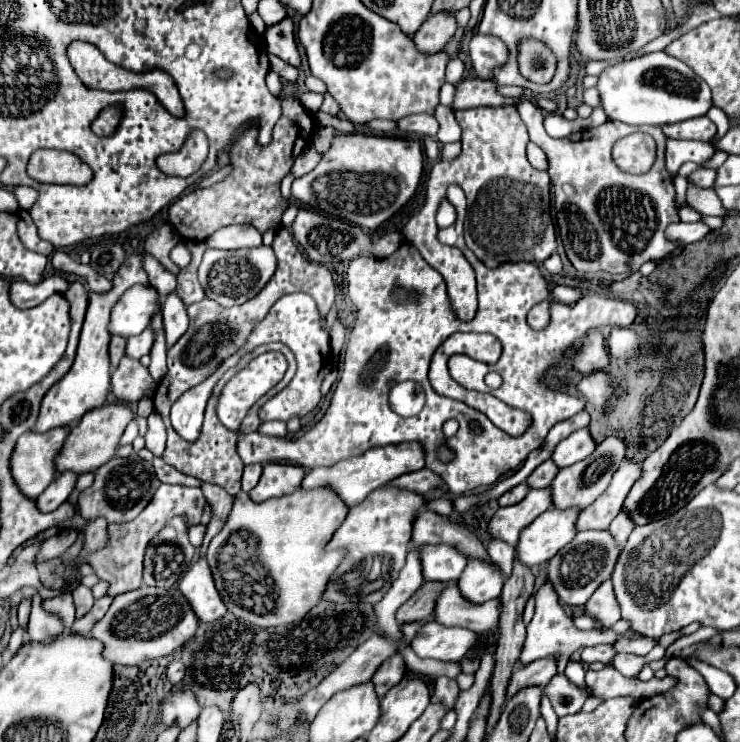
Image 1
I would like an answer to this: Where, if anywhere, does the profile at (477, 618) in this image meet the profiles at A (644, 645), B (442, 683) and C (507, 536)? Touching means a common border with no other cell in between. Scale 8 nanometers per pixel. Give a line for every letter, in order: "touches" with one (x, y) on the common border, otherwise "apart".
A: apart
B: apart
C: apart

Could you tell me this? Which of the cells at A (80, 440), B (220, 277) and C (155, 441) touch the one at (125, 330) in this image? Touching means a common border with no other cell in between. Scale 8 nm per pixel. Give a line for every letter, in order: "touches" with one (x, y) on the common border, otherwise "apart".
A: apart
B: apart
C: apart

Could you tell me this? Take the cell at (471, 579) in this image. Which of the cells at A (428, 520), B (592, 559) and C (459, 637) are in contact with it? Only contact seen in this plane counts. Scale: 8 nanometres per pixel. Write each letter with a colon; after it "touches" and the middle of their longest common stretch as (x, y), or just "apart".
A: touches (479, 560)
B: apart
C: apart

